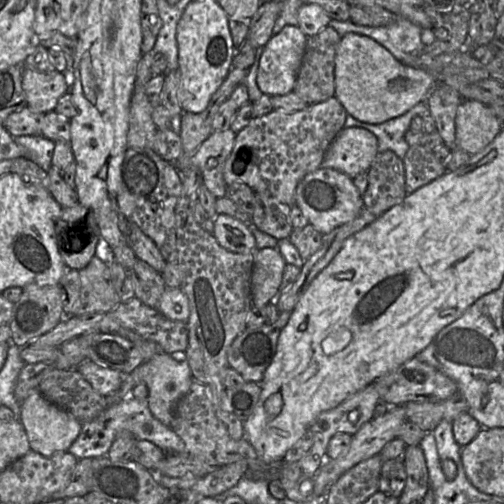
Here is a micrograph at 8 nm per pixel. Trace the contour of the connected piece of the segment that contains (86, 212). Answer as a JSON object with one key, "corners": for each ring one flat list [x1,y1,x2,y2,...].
{"corners":[[78,203,62,209,56,240,66,268,85,268,94,257,100,238,99,225,89,208]]}

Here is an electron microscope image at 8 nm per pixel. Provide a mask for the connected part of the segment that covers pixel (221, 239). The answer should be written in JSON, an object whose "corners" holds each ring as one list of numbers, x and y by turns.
{"corners":[[217,214,214,218,214,237,226,250,233,253,255,251,255,237,241,221,227,214]]}

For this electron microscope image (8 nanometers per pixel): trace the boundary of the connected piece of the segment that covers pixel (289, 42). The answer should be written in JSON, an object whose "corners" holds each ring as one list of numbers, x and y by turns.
{"corners":[[286,25,264,46,257,73,263,94,285,95,293,91,304,56,307,35,294,25]]}

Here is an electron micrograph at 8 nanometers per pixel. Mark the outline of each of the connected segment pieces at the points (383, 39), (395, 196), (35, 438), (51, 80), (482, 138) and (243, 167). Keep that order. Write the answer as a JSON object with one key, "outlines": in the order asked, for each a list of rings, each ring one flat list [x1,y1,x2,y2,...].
{"outlines":[[[397,16,393,23,379,27,335,19,331,19,328,26,335,29,341,37,347,33,357,33,374,39,407,66,416,67,417,59,424,52,425,46,421,41,422,28,404,17]],[[393,151,378,153,368,170,368,186,362,194,364,207,380,216,407,196,403,159]],[[38,388,32,389,21,403,21,423,25,428,31,450,43,456,68,451,82,427,82,423,71,413,48,401]],[[23,68,22,87,27,107,33,112,47,114,55,111,59,98,72,86,71,69,42,73]],[[464,100,455,119,456,148,471,156,487,147,501,132,499,117,490,105,476,100]],[[336,97,324,102,308,105,297,112,273,110,270,113,253,118,235,137,231,154,227,158,223,177,227,185,247,184,254,192,269,193,280,202,295,205,295,191,298,183,310,172,322,166,329,146,344,128,347,111]]]}

